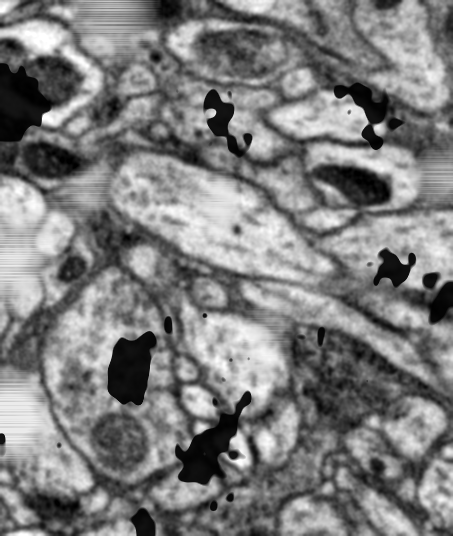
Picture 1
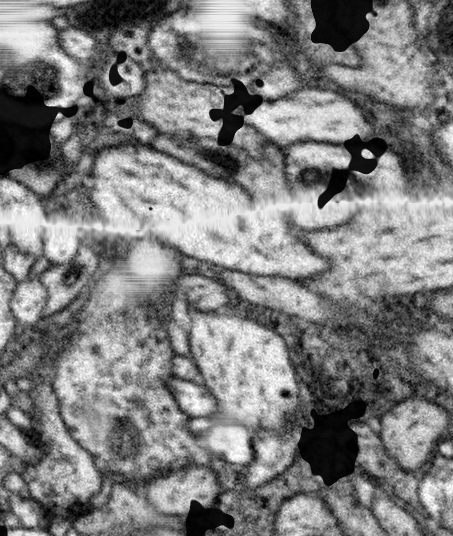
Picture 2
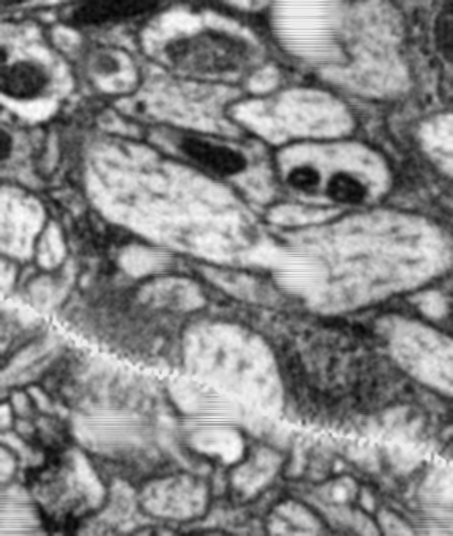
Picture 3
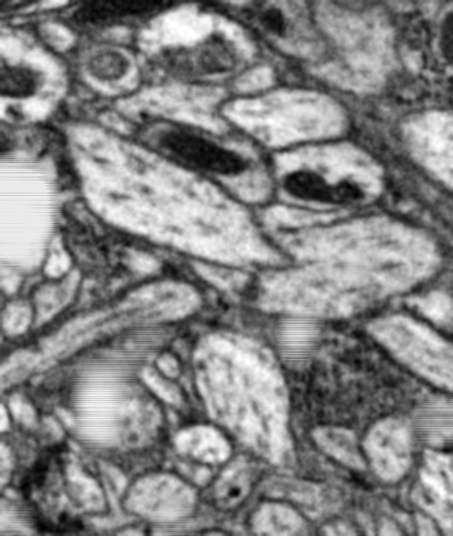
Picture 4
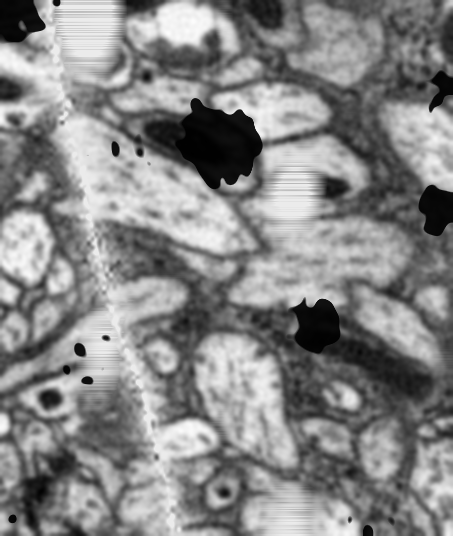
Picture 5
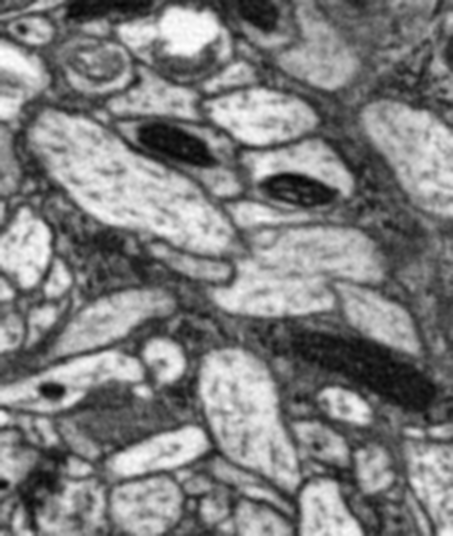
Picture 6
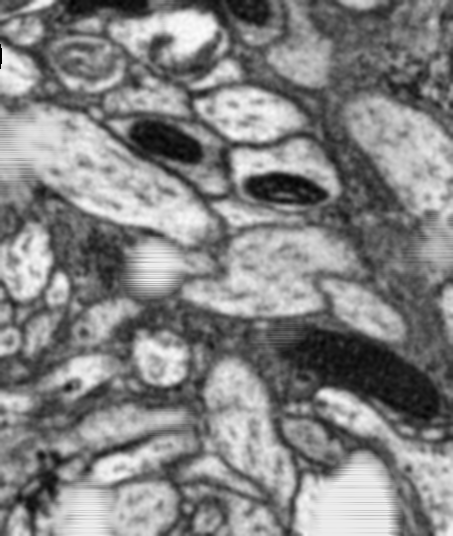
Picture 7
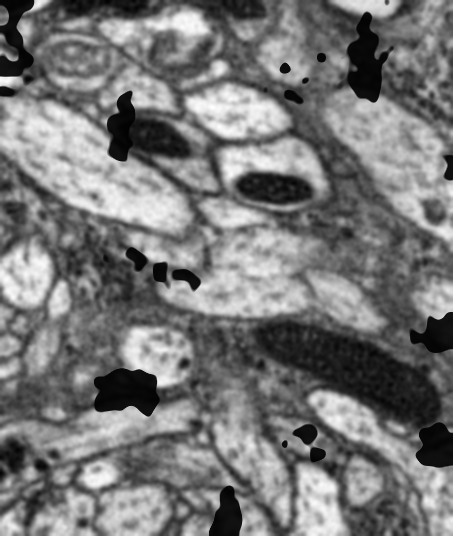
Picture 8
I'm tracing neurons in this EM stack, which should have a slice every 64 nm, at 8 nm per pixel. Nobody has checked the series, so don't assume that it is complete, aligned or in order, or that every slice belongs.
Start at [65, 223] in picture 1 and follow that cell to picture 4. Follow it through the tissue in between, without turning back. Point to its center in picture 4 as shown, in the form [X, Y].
[60, 262]

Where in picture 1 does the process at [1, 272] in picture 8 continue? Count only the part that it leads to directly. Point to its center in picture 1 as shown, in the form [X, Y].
[21, 205]

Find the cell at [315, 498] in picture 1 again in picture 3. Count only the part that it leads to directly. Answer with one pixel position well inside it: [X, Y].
[290, 524]

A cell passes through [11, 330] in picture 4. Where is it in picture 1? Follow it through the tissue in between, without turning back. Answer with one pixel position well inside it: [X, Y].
[27, 295]

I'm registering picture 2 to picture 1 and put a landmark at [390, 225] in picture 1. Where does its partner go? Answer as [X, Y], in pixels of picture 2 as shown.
[396, 223]

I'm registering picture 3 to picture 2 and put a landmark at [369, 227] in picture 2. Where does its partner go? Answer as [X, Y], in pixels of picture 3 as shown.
[357, 226]

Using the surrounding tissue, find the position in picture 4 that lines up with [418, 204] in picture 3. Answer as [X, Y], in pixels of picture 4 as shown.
[424, 206]

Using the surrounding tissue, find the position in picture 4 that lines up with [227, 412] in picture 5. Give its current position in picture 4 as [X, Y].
[228, 419]

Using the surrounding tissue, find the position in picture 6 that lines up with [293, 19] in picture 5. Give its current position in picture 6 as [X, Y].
[294, 26]

